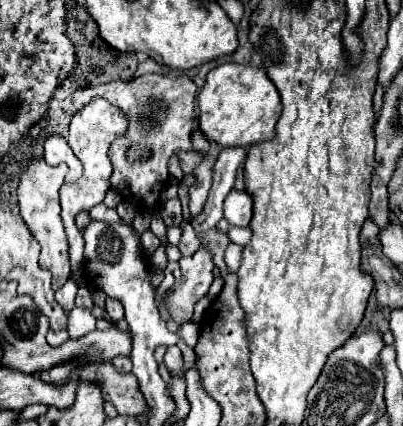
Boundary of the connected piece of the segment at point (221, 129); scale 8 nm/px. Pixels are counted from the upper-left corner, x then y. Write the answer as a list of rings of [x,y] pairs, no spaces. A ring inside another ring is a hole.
[[[225,62],[207,74],[205,86],[197,96],[199,128],[221,146],[251,146],[273,138],[275,124],[281,116],[281,98],[265,68]]]

